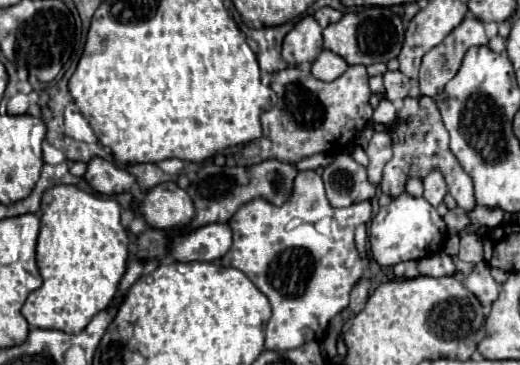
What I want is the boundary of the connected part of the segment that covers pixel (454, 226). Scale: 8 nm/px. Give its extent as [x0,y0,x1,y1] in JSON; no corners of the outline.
[443,207,473,233]

